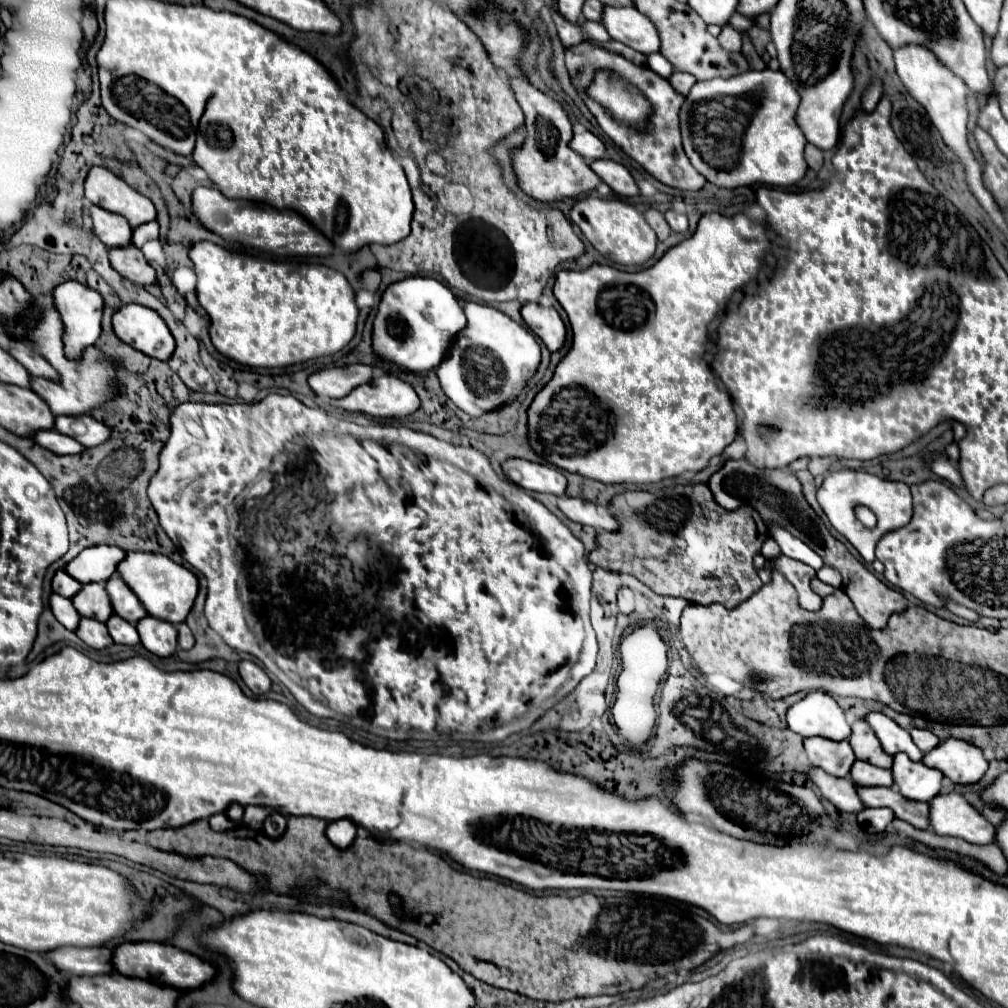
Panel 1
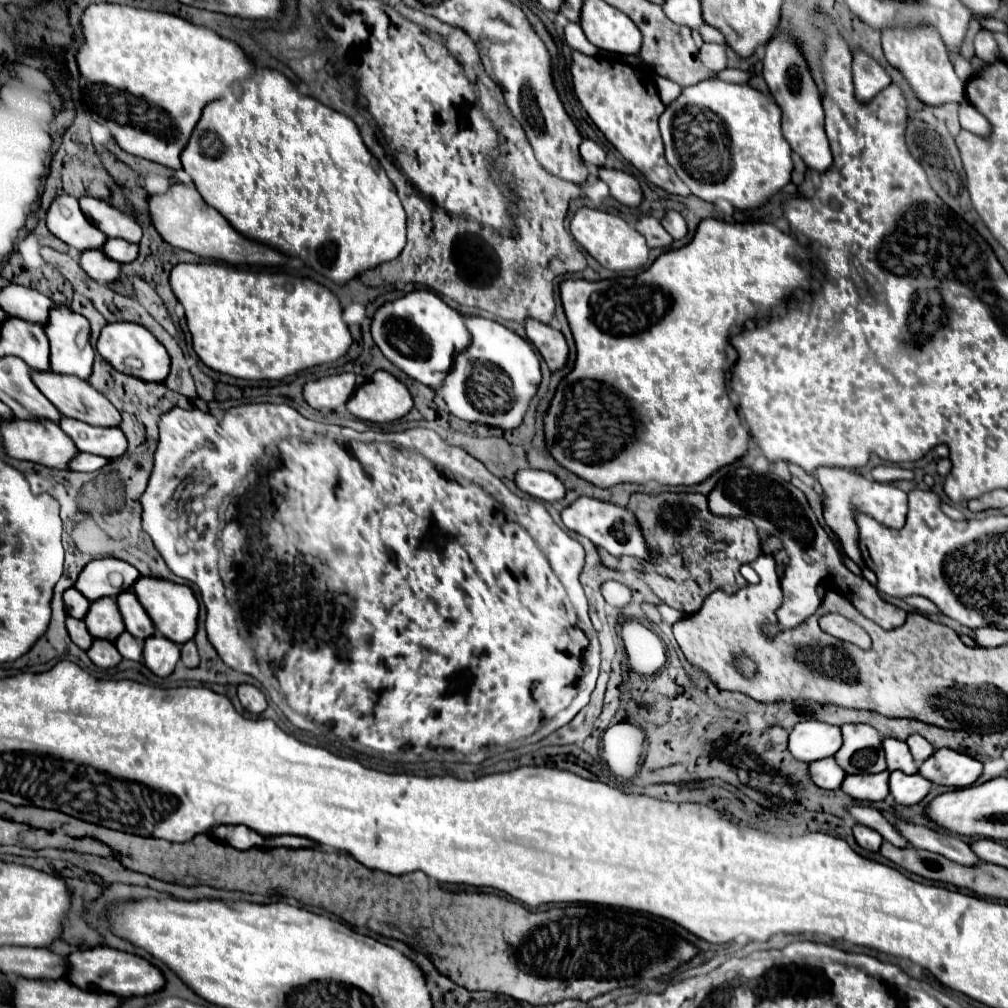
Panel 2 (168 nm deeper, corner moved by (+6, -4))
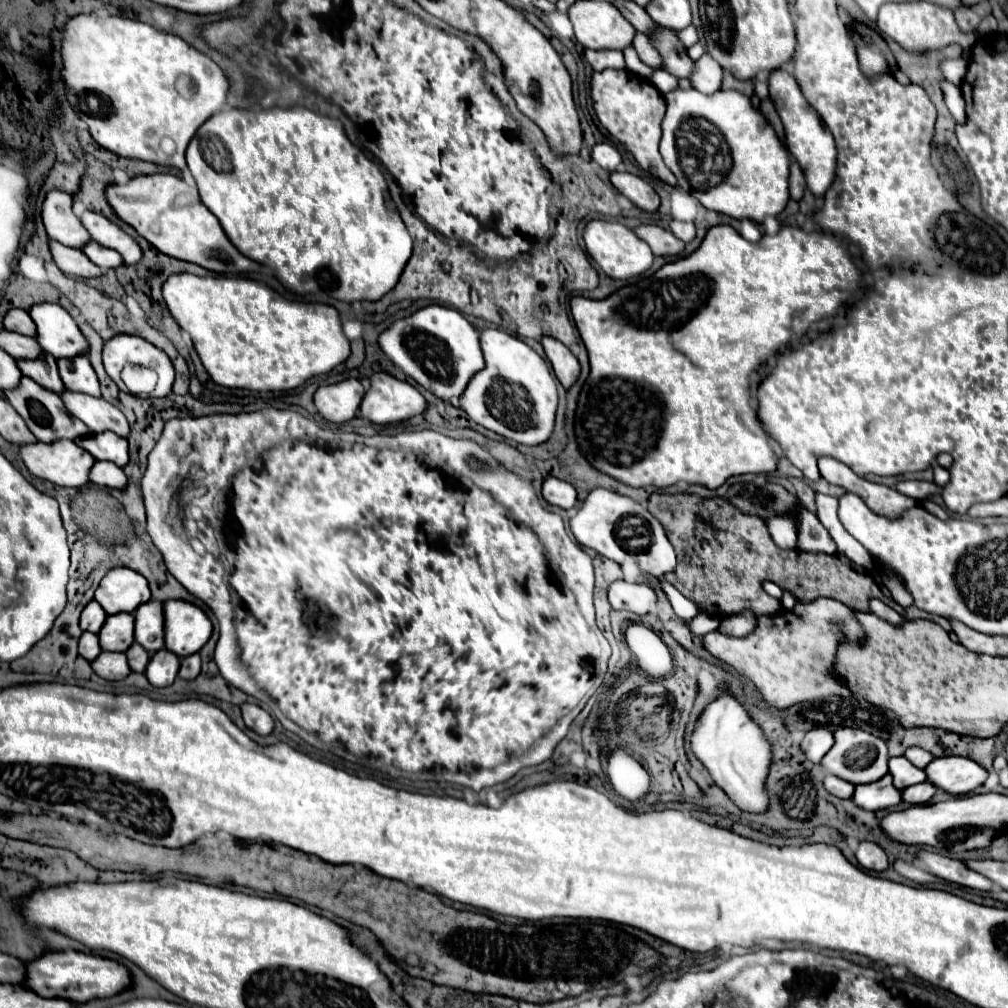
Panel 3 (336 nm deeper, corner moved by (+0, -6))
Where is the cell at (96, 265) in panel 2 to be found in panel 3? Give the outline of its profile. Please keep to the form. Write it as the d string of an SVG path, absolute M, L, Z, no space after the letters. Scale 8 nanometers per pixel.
M49 241L49 251L53 255L55 265L65 275L83 277L83 279L101 277L101 269L97 269L97 265L89 263L89 259L81 253L81 249L73 249L73 247L65 247L65 245L57 243L57 241Z

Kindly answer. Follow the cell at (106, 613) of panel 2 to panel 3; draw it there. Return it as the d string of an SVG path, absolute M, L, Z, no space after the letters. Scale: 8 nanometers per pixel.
M115 613L109 615L97 633L103 651L125 651L133 643L133 615Z

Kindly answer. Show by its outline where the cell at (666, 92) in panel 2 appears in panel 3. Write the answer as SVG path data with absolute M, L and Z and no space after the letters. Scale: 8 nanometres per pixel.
M653 71L653 75L649 77L649 83L651 85L655 85L657 87L657 91L659 93L669 93L671 89L675 89L677 87L677 77L673 77L669 71Z

